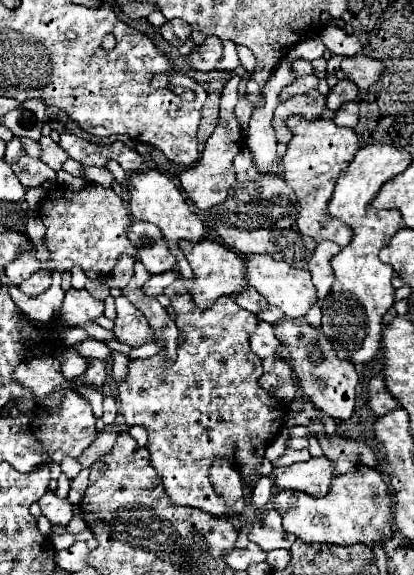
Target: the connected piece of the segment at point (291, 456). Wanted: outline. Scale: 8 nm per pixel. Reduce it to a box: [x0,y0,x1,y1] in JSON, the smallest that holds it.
[273,449,311,467]

